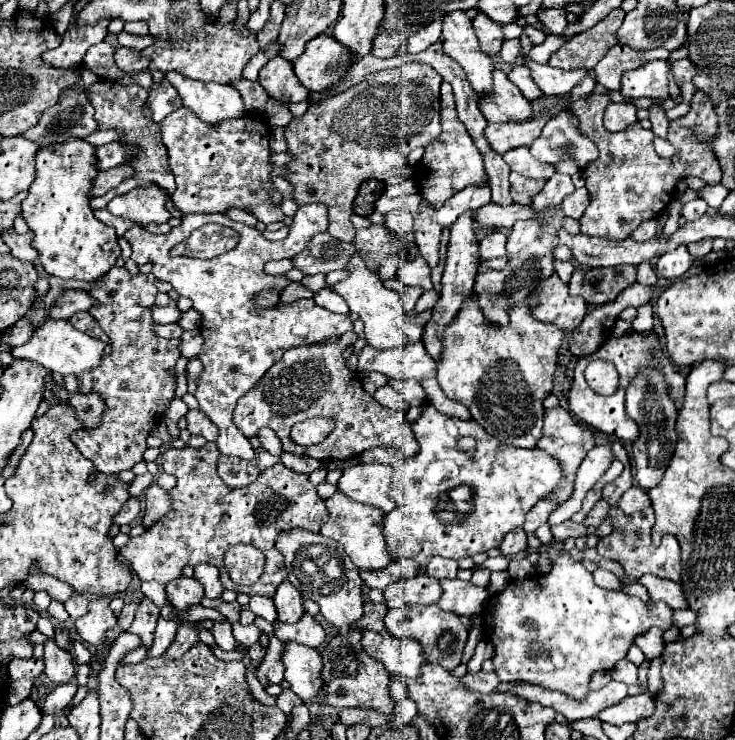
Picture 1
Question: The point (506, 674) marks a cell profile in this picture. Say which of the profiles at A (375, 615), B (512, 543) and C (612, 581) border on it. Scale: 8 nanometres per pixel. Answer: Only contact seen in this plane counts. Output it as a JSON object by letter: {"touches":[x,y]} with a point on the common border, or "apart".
{"A":"apart","B":"apart","C":{"touches":[601,586]}}

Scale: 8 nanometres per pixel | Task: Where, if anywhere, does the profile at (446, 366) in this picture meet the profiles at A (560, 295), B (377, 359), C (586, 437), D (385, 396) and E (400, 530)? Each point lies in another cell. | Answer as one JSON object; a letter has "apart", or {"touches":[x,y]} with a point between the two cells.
{"A":{"touches":[542,322]},"B":{"touches":[436,369]},"C":{"touches":[541,428]},"D":"apart","E":{"touches":[499,439]}}

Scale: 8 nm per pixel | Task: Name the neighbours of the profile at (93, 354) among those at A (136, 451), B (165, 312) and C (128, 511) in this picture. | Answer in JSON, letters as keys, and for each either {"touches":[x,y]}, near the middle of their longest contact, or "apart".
{"A":{"touches":[92,368]},"B":"apart","C":"apart"}

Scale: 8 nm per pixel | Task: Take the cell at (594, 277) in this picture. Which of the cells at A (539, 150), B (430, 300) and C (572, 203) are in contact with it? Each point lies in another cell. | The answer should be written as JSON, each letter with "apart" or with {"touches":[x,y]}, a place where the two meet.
{"A":"apart","B":"apart","C":"apart"}

